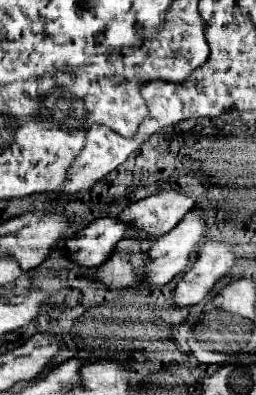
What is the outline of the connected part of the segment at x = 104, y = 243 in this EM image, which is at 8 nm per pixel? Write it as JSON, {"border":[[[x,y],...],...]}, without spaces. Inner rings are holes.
{"border":[[[99,218],[83,228],[75,238],[67,240],[65,248],[77,264],[95,268],[113,254],[117,242],[131,230],[133,226],[129,222],[121,222],[117,218]]]}

